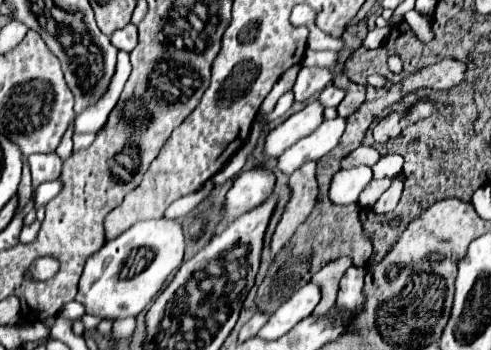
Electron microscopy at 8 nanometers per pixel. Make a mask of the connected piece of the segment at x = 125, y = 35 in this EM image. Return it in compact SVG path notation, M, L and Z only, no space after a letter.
M128 23L124 29L120 29L118 33L114 33L110 37L110 41L124 51L132 51L138 45L138 27L134 23Z

